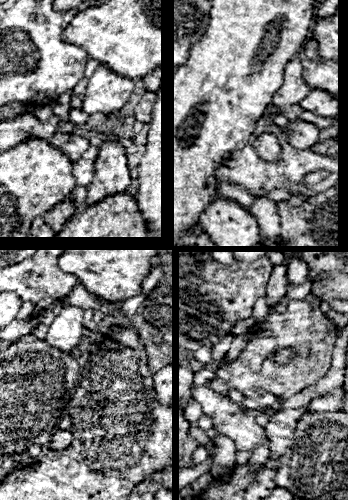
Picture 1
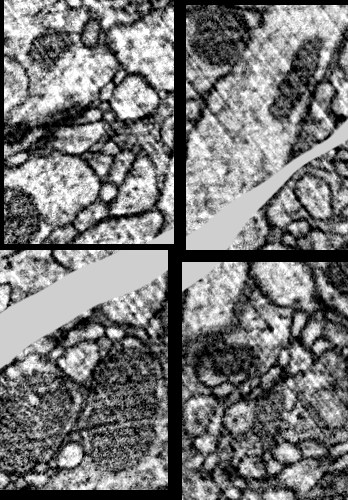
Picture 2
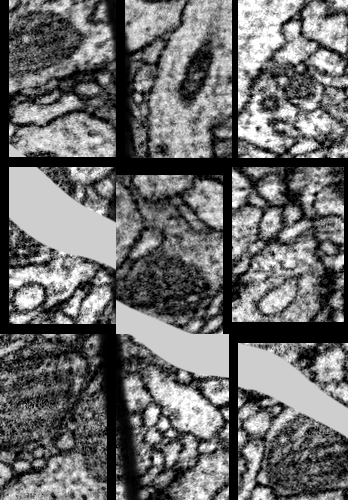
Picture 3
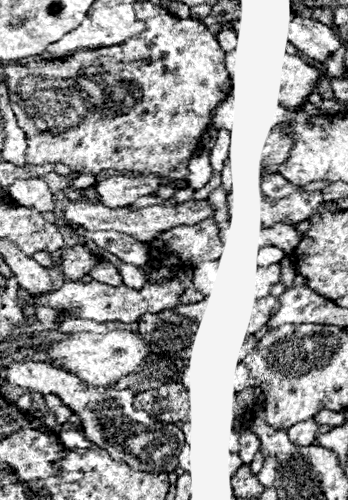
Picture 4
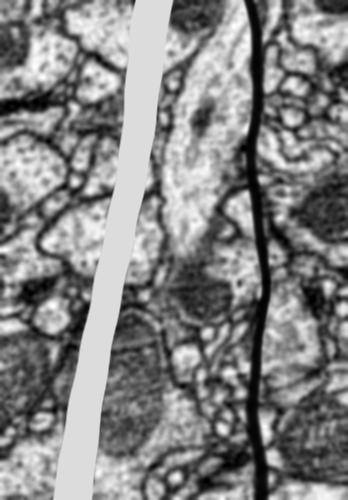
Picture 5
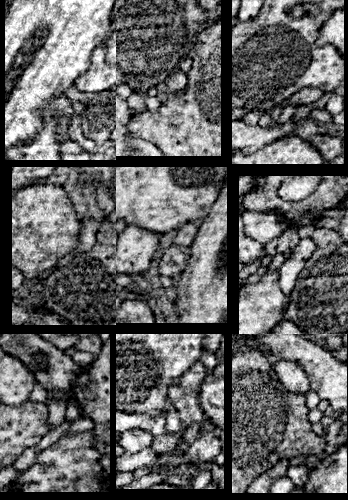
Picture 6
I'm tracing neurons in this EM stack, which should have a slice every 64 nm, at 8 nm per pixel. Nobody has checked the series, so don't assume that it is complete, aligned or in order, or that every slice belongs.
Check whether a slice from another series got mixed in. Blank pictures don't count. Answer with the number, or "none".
4

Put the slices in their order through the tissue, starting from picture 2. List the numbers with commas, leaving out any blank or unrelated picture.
2, 5, 1, 3, 6

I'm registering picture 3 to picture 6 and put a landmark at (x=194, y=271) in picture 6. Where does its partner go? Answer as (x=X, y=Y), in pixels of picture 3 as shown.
(x=166, y=85)

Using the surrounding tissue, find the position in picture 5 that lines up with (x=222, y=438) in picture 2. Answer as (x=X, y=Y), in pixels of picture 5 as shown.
(x=213, y=378)

